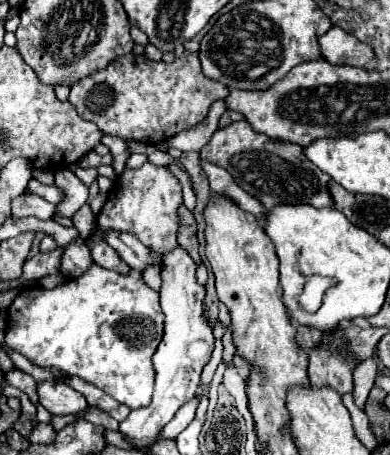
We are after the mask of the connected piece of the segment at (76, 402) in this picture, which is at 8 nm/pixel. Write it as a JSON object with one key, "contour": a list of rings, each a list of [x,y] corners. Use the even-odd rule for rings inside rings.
{"contour":[[[47,380],[37,384],[39,392],[39,402],[57,416],[67,416],[67,414],[79,414],[87,408],[87,400],[81,392],[73,390],[61,380]]]}

